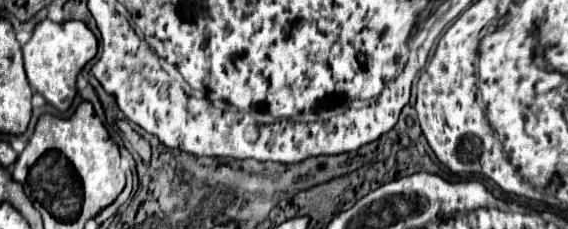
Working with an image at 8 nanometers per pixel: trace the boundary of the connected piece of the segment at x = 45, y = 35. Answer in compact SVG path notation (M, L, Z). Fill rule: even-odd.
M42 19L32 33L32 39L22 47L26 77L34 91L44 95L44 99L58 111L66 111L76 95L76 77L82 67L96 55L98 39L82 21L62 21L54 23Z

